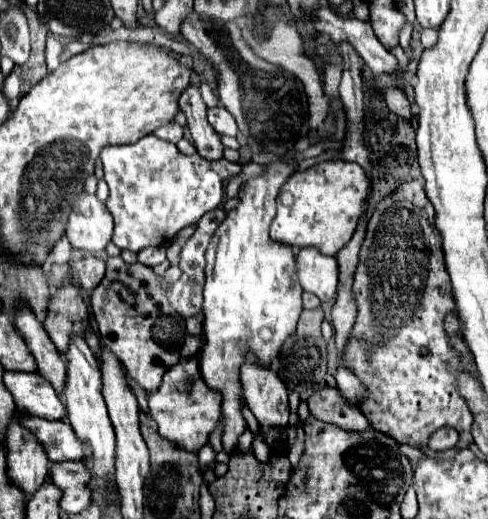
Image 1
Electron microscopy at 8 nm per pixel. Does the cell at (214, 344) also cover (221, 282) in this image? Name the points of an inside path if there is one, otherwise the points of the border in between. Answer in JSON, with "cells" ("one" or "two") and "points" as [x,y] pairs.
{"cells":"one","points":[[217,340],[230,330]]}

